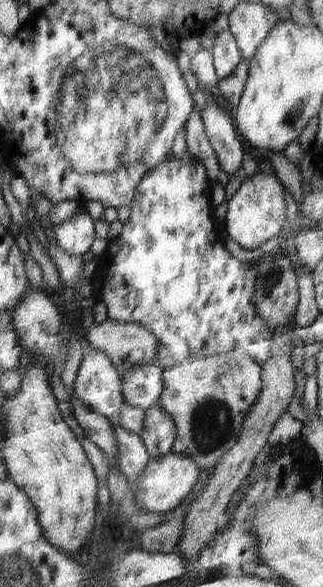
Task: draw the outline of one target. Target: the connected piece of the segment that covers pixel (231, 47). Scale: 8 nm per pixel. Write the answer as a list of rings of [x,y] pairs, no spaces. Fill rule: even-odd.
[[[230,29],[216,34],[212,51],[217,75],[222,79],[232,76],[244,59],[235,35]]]

